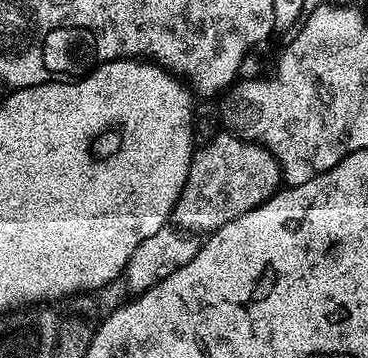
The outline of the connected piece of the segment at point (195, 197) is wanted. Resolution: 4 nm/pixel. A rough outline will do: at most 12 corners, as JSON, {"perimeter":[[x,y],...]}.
{"perimeter":[[257,142],[198,145],[172,225],[198,236],[282,189]]}

